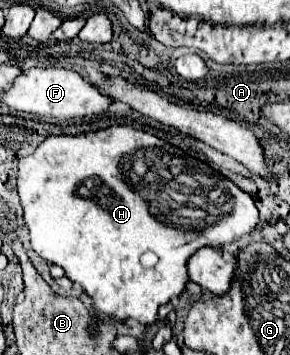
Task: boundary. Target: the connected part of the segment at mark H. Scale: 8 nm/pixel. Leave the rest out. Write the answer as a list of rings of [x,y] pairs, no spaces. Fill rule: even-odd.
[[[112,125],[106,129],[96,129],[96,131],[88,131],[88,133],[78,133],[78,135],[50,135],[46,141],[42,141],[38,145],[38,149],[28,155],[22,157],[18,161],[18,195],[20,195],[20,203],[24,209],[24,223],[28,227],[30,233],[30,243],[32,249],[48,263],[60,265],[66,273],[66,277],[70,281],[76,281],[84,287],[84,293],[92,299],[92,307],[96,313],[100,313],[104,319],[116,319],[116,321],[126,321],[126,319],[136,319],[142,325],[152,325],[158,321],[158,307],[168,303],[168,299],[178,297],[188,281],[188,271],[186,271],[186,259],[190,259],[190,255],[194,251],[198,251],[200,247],[220,247],[224,243],[230,243],[250,231],[254,231],[256,223],[258,223],[258,209],[252,201],[252,197],[248,193],[244,193],[242,189],[238,189],[232,181],[228,181],[226,177],[222,177],[220,173],[216,173],[210,165],[188,157],[188,153],[184,153],[182,149],[168,145],[168,141],[154,137],[150,133],[144,131],[136,131],[130,125]],[[208,195],[220,195],[216,197],[216,201],[212,205],[212,215],[210,217],[210,209],[208,209]],[[224,203],[230,203],[230,211],[224,209]]]

